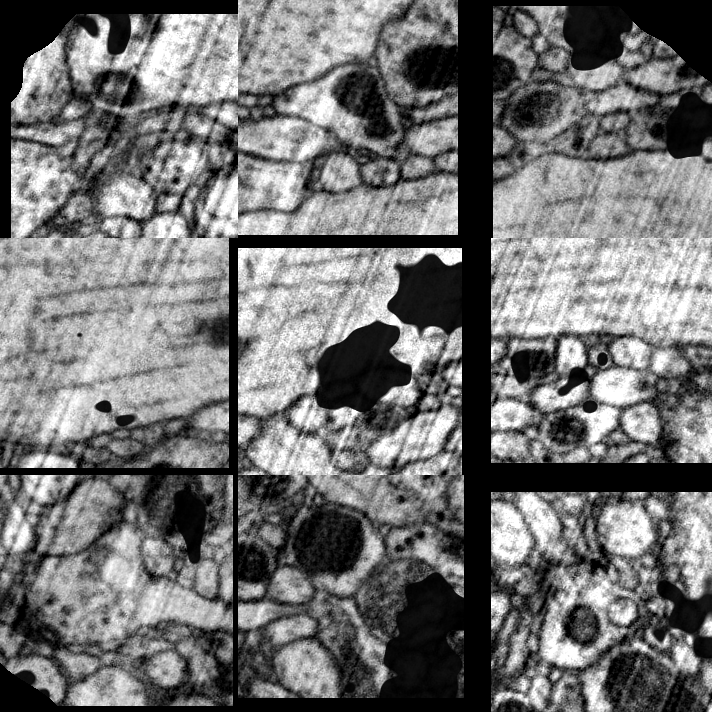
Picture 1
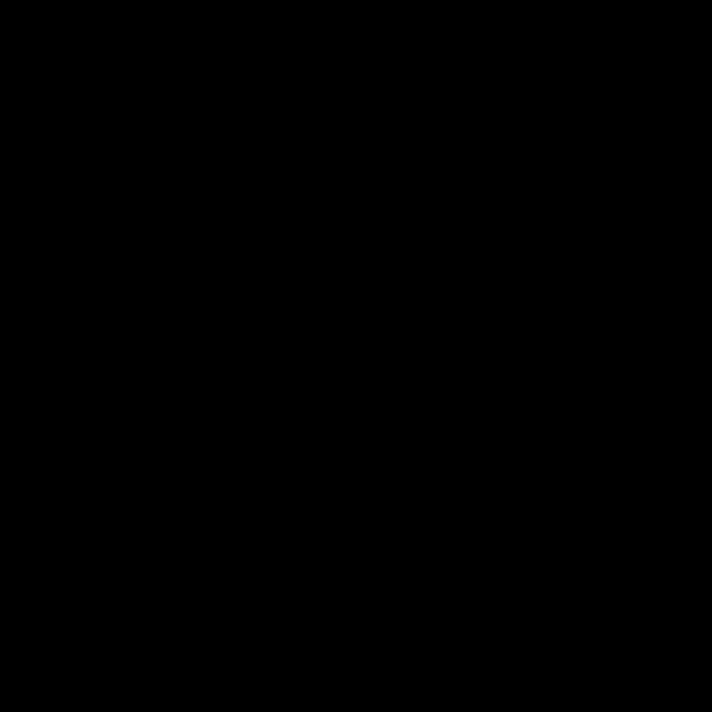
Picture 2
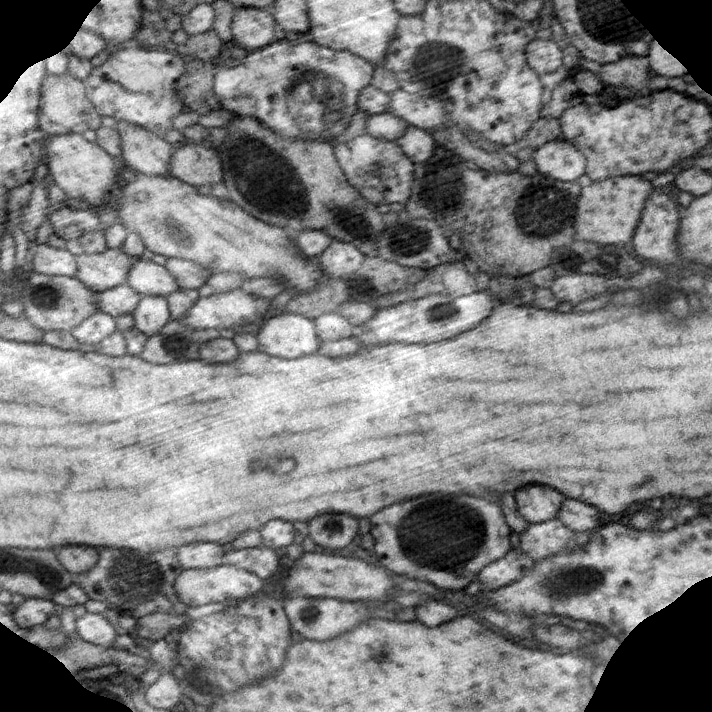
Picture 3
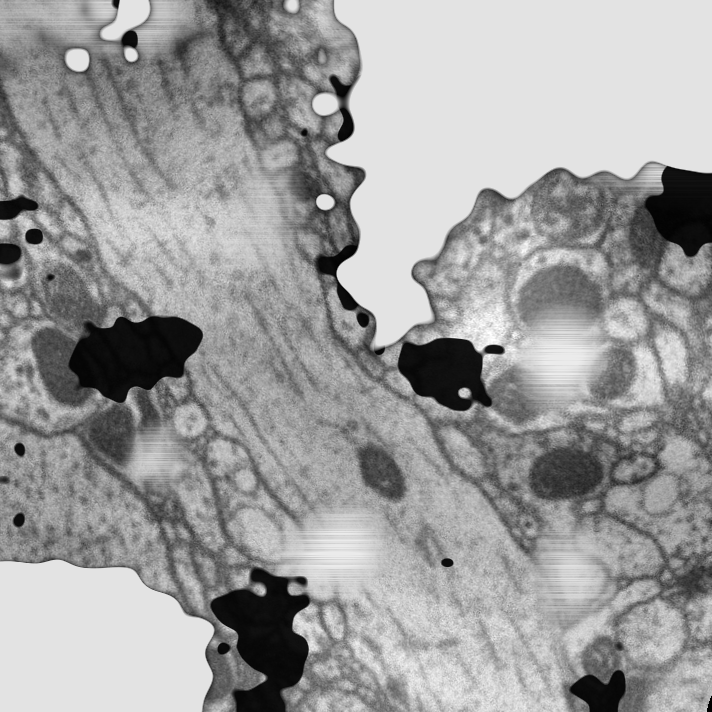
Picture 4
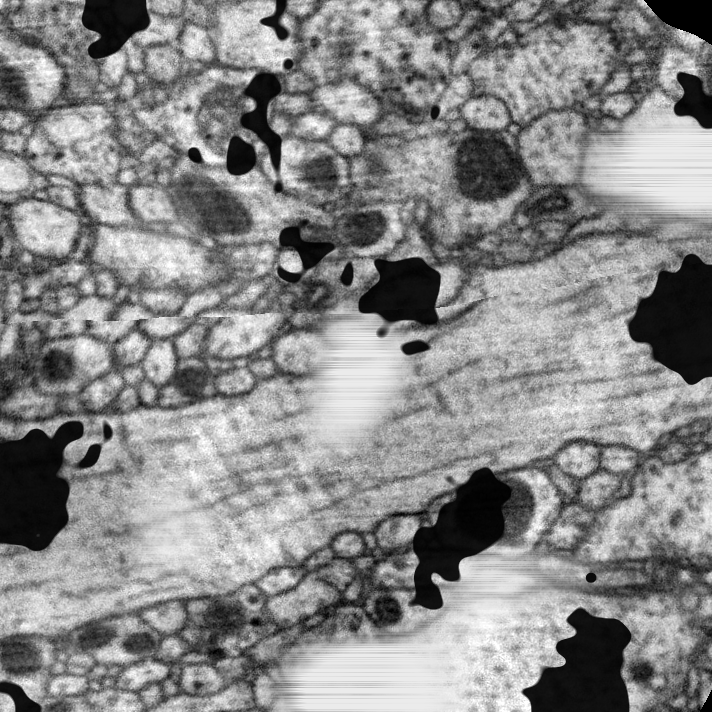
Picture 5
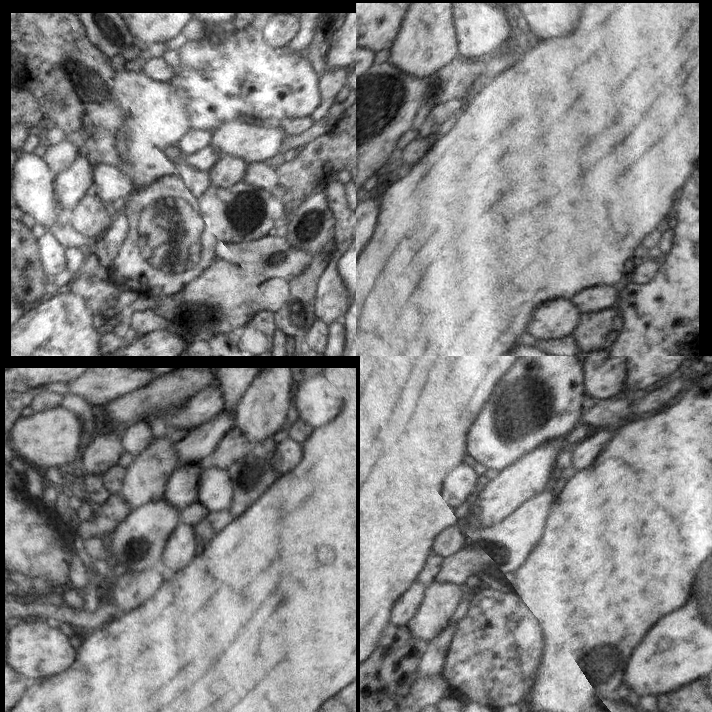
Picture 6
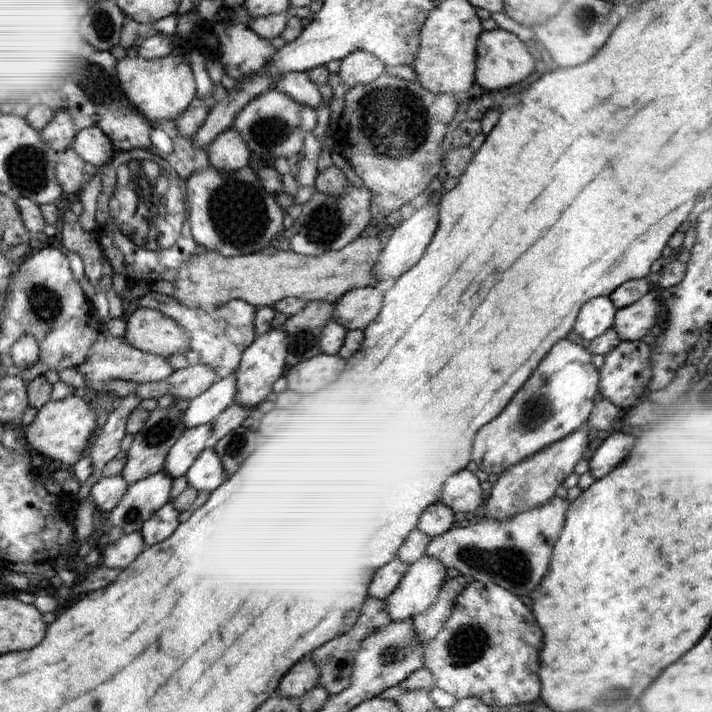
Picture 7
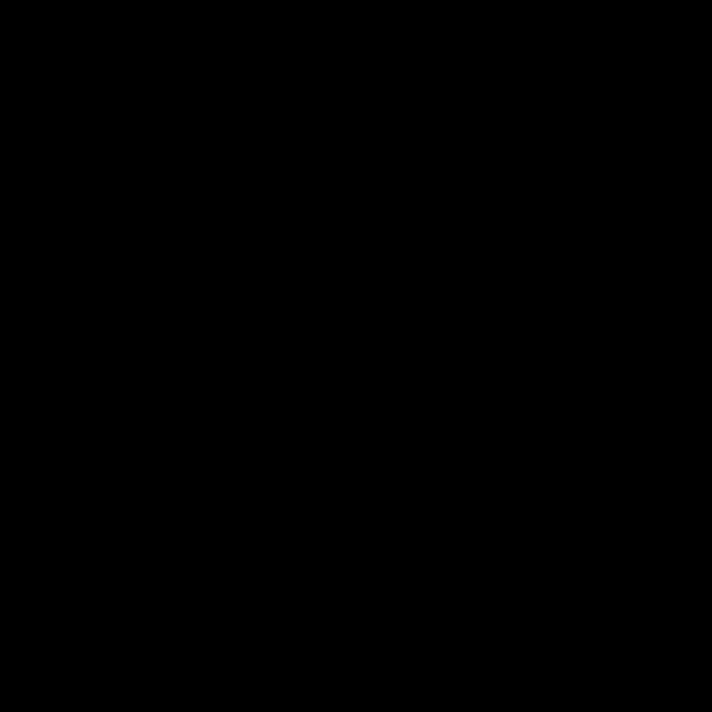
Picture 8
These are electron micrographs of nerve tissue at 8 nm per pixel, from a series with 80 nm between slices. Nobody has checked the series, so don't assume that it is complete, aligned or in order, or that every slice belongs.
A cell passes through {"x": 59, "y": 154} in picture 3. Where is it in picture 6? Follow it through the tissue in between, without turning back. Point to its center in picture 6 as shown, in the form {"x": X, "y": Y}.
{"x": 49, "y": 439}

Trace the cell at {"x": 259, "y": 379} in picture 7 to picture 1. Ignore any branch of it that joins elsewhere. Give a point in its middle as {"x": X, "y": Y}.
{"x": 420, "y": 436}

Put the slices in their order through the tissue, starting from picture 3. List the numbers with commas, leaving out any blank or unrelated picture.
3, 5, 6, 7, 1, 4

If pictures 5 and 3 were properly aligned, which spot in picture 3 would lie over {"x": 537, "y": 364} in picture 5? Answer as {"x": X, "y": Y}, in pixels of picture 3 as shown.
{"x": 513, "y": 399}

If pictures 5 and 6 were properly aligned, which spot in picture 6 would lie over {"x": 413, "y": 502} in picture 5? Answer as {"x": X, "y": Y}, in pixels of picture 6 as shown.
{"x": 452, "y": 454}

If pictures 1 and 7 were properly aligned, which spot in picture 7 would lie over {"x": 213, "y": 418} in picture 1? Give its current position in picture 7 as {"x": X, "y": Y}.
{"x": 426, "y": 218}

